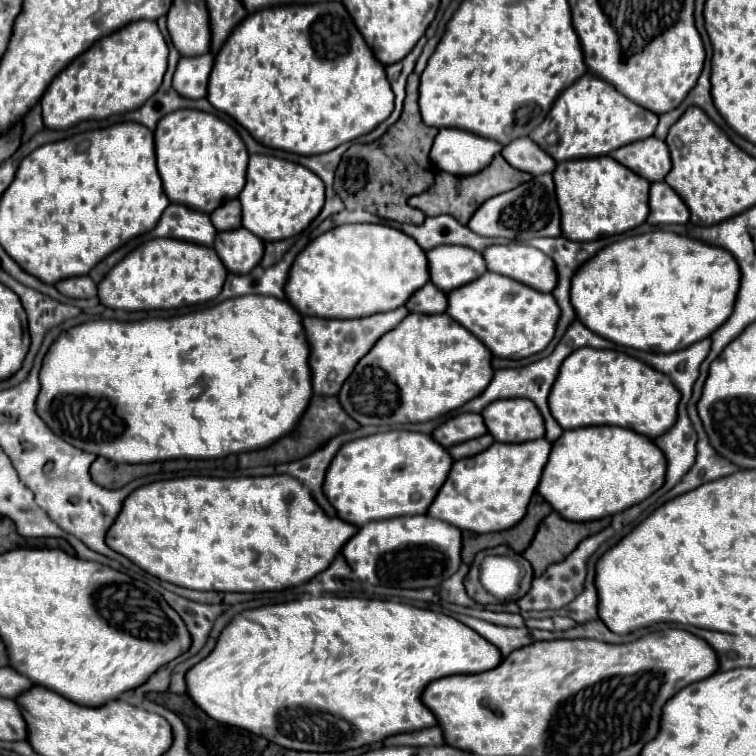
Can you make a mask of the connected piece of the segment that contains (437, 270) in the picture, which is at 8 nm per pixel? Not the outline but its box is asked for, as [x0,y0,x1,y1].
[426,245,486,293]

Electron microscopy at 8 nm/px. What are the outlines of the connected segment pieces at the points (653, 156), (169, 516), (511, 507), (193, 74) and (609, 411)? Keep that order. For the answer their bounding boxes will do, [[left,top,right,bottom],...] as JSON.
[[610,137,672,181],[106,475,358,593],[428,439,550,533],[174,55,214,99],[548,347,680,439]]

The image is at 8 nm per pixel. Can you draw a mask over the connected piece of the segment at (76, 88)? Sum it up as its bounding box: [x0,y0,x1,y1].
[42,21,168,129]

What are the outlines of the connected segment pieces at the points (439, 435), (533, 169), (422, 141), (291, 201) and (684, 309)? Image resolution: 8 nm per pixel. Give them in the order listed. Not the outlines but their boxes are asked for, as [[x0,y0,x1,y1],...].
[[432,413,486,447],[502,137,556,175],[334,73,438,225],[238,153,324,241],[570,231,740,353]]

